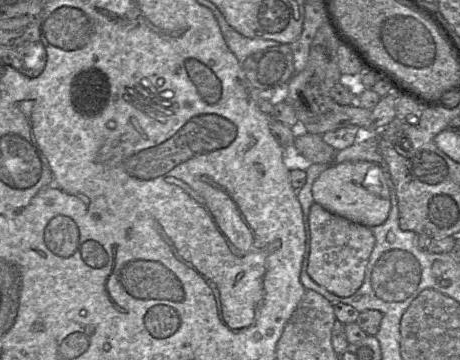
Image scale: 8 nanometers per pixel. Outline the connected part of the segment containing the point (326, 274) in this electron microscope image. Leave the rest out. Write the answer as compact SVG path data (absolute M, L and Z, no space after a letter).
M314 203L309 212L310 253L307 266L311 279L333 295L352 296L362 285L375 245L371 228L330 213Z

